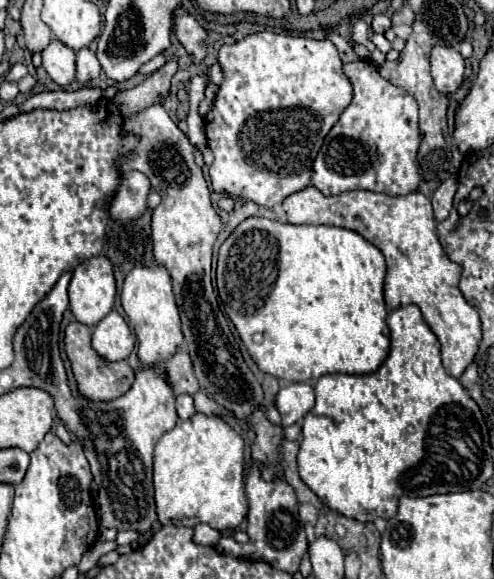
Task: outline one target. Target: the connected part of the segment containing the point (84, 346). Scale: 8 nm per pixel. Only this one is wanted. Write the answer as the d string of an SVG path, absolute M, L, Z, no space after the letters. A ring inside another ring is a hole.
M70 322L66 326L66 340L64 340L66 354L68 354L68 360L72 364L72 372L74 372L80 396L84 396L86 400L92 400L92 402L116 400L116 398L124 396L130 390L134 370L128 366L126 360L108 362L108 360L100 358L96 354L96 350L92 348L92 344L90 344L90 332L92 330L86 324L80 324L80 322Z

